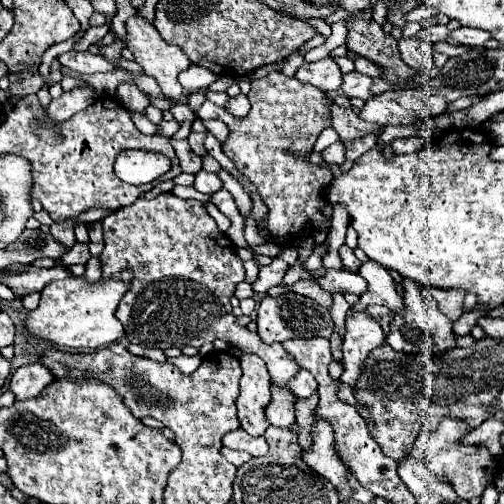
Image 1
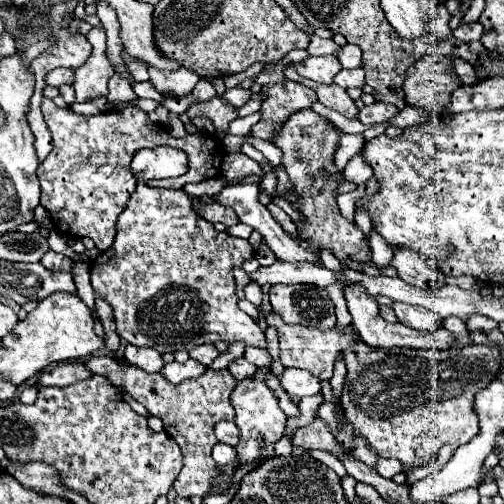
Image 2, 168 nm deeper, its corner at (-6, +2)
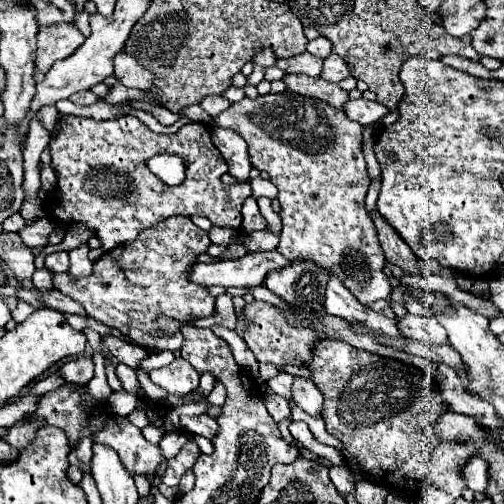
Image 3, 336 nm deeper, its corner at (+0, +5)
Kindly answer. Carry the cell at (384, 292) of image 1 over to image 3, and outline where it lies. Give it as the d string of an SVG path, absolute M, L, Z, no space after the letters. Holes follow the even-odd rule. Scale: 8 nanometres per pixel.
M406 314L400 320L400 332L408 338L422 342L424 346L442 346L448 342L446 330L442 330L442 326L434 318L428 318L428 316Z

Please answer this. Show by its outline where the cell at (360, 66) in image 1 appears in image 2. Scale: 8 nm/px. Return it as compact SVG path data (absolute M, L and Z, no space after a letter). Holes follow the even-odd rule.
M344 45L338 53L338 59L342 63L342 67L346 69L356 69L356 67L362 67L362 53L358 49L358 45Z

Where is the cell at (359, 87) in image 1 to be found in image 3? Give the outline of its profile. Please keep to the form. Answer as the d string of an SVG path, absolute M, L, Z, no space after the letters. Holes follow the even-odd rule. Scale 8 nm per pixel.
M330 54L326 60L324 60L324 68L322 68L322 74L320 74L324 80L328 82L340 82L342 78L348 78L350 76L350 70L348 66L342 62L342 58L338 58L338 54Z

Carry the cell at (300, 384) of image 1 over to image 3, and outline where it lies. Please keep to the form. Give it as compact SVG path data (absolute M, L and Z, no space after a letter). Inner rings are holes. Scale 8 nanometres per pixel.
M278 374L278 376L274 376L274 378L268 380L268 386L270 386L276 394L280 394L280 396L284 396L284 398L290 398L290 382L292 382L292 380L294 380L292 374Z

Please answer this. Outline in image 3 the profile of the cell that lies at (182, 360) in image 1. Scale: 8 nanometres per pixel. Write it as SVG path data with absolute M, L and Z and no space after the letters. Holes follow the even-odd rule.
M176 358L172 364L152 370L148 376L170 394L190 394L200 384L200 374L184 358Z

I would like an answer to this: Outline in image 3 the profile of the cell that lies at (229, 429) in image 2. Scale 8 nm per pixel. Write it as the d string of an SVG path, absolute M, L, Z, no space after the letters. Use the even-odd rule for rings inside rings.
M208 414L202 416L180 416L180 424L184 430L192 432L192 434L200 434L206 438L214 438L214 434L218 432L216 428L216 420Z

